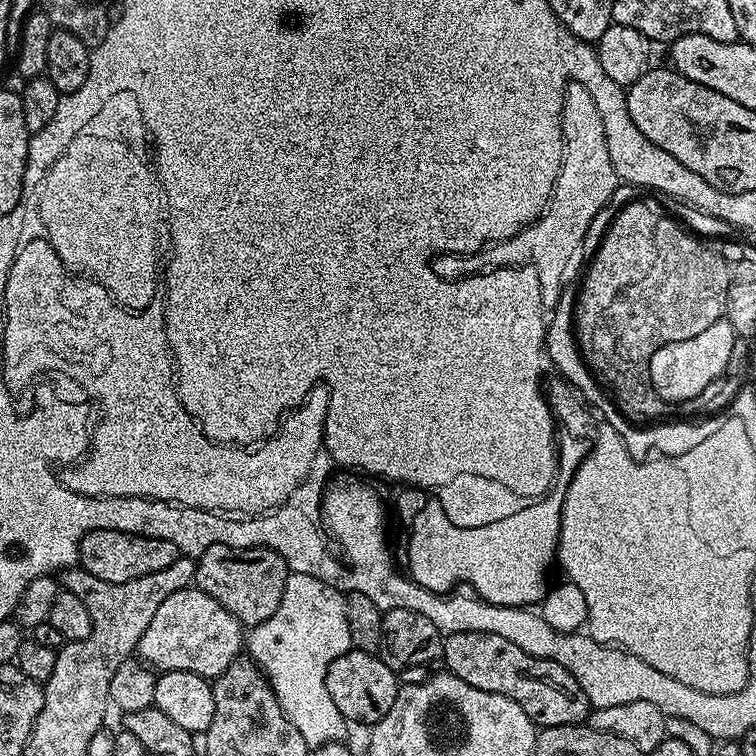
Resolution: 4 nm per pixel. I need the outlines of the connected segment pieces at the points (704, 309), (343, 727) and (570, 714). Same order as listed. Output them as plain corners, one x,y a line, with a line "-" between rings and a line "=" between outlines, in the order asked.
633,202
625,205
609,225
608,231
604,235
604,239
599,244
594,256
587,261
588,273
584,276
584,281
580,284
580,290
575,293
575,336
579,344
579,350
584,358
585,364
591,369
593,377
610,393
611,399
614,401
615,407
619,409
625,417
637,418
636,416
660,416
656,418
678,418
678,410
676,410
676,402
668,402
664,400
652,380
652,374
648,374
648,356
652,354
654,348
658,348
660,344
682,344
682,342
690,342
698,336
702,336
704,332
708,332
716,320
734,320
734,316
716,316
712,308
716,308
716,300
726,300
732,298
732,282
734,278
738,278
740,274
736,274
736,266
738,264
746,264
746,260
742,260
742,243
734,242
734,244
724,245
720,240
699,240
696,236
691,236
686,229
680,224
675,224
670,217
664,213
664,208
660,204
642,204
643,202
=
289,571
278,610
266,622
251,625
246,636
247,655
264,671
286,718
294,722
298,734
306,738
312,750
343,741
350,729
326,690
327,668
353,647
344,598
345,593
322,578
=
468,632
468,682
478,686
478,690
502,694
518,702
540,728
583,724
590,711
582,686
558,662
526,654
526,650
518,650
514,642
506,642
506,638
493,632

